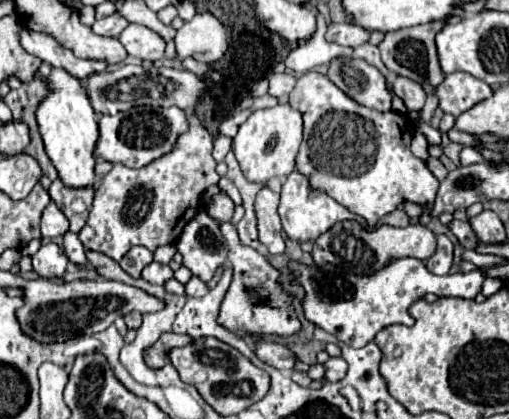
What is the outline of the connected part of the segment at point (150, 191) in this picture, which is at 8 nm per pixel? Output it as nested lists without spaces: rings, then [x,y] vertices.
[[[193,118],[189,122],[189,130],[177,140],[177,146],[173,146],[169,154],[157,158],[157,162],[139,170],[115,164],[101,180],[89,220],[79,232],[83,246],[87,250],[105,252],[119,262],[129,248],[137,244],[149,248],[151,252],[157,246],[175,244],[183,226],[199,212],[201,194],[219,182],[219,174],[215,172],[217,162],[213,160],[211,150],[213,136],[197,118]]]

